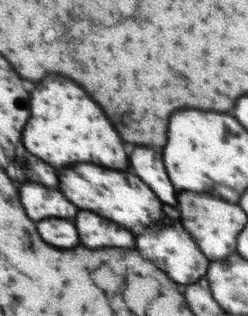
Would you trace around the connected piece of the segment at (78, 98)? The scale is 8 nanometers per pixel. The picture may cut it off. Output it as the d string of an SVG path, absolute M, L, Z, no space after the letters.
M65 76L43 78L31 92L31 118L23 130L23 144L53 168L65 168L75 162L97 162L97 166L113 168L127 168L129 164L123 140L99 104Z

